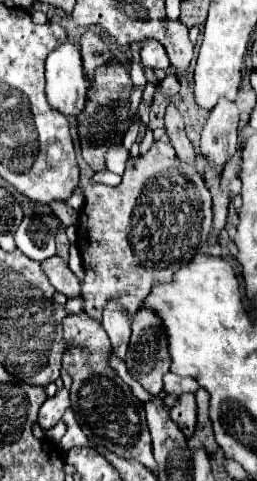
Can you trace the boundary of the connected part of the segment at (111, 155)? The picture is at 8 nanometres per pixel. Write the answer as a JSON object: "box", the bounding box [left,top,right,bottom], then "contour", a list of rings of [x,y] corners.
{"box":[106,144,128,174],"contour":[[[118,144],[118,146],[110,146],[106,152],[106,170],[116,172],[116,174],[124,174],[124,164],[128,160],[128,150]]]}

